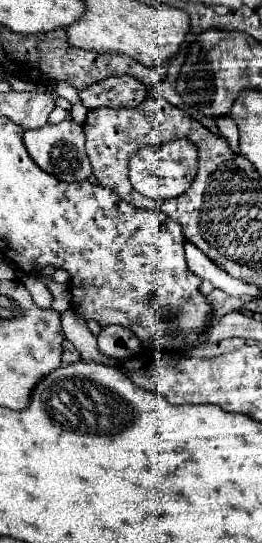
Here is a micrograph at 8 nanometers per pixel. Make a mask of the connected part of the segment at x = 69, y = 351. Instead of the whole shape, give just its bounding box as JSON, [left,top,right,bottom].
[61,341,79,365]

